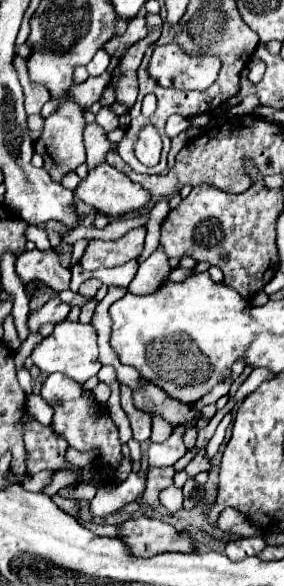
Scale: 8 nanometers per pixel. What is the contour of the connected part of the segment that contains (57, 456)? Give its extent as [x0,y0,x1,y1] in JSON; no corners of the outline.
[24,420,78,476]

